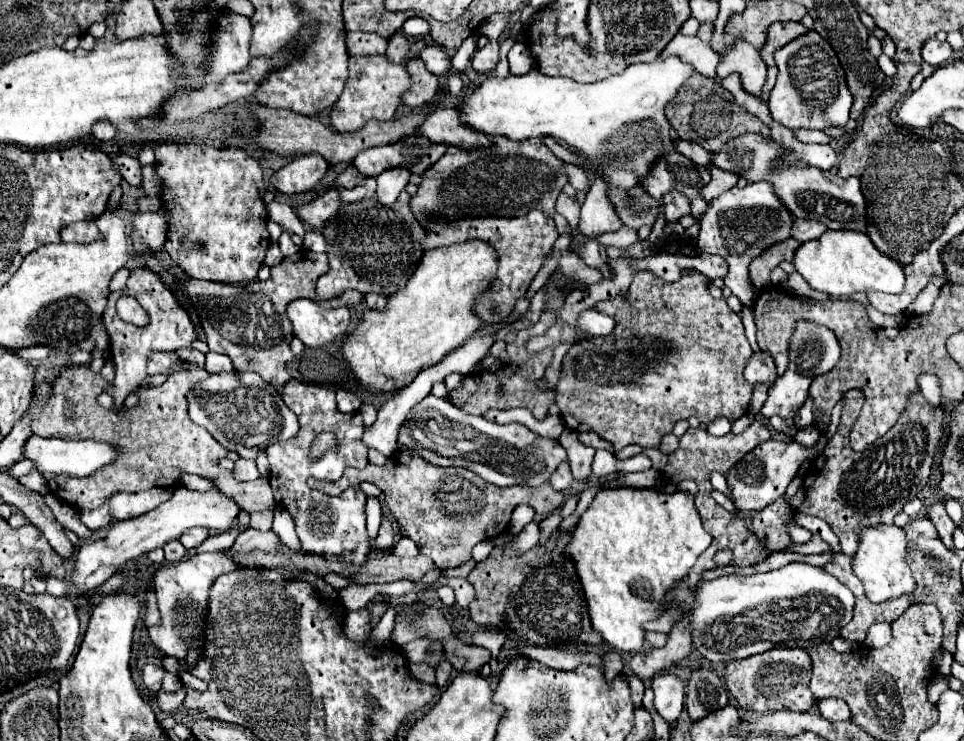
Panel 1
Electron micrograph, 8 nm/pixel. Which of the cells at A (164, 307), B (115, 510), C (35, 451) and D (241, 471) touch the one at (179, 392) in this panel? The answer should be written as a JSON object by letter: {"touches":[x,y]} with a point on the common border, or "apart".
{"A":{"touches":[118,411]},"B":{"touches":[139,490]},"C":{"touches":[78,439]},"D":{"touches":[241,480]}}

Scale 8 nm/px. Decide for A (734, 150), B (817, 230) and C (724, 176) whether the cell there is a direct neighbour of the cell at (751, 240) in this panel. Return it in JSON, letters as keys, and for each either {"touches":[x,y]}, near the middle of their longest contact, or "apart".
{"A":{"touches":[776,195]},"B":{"touches":[792,227]},"C":{"touches":[722,193]}}

